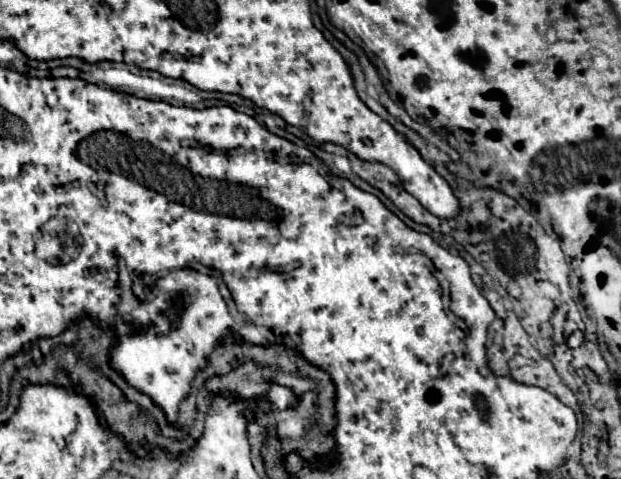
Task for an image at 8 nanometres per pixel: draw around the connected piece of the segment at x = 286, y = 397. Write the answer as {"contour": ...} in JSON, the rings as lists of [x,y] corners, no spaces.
{"contour":[[[272,385],[268,397],[270,397],[270,401],[272,401],[272,409],[274,409],[274,411],[280,411],[280,409],[290,407],[290,405],[296,403],[296,395],[294,395],[290,389],[280,387],[280,385]]]}

